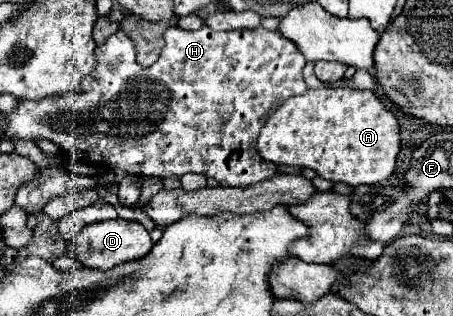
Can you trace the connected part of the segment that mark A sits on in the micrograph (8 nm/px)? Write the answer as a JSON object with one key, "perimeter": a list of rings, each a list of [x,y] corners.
{"perimeter":[[[309,89],[299,97],[285,101],[261,127],[257,149],[265,161],[277,165],[295,165],[317,171],[323,179],[341,181],[351,187],[357,185],[381,185],[385,183],[393,169],[397,155],[401,151],[401,127],[397,117],[375,97],[373,91],[361,89]]]}

